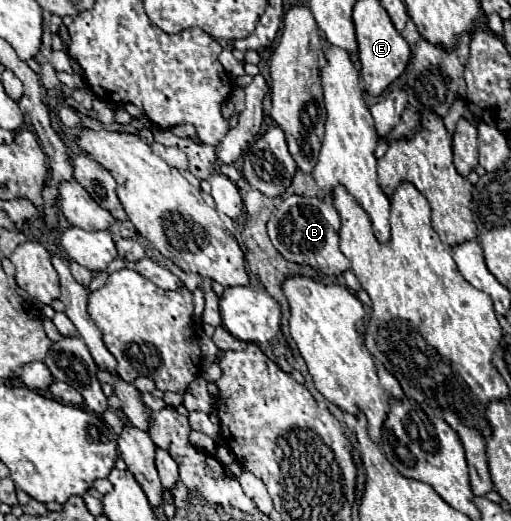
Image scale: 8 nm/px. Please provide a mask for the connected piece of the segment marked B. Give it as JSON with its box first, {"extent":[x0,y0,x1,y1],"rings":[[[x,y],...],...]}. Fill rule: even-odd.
{"extent":[267,196,351,276],"rings":[[[287,196],[267,222],[271,242],[283,258],[295,264],[311,266],[327,276],[339,276],[351,268],[349,260],[339,250],[339,228],[341,218],[335,206],[331,202],[321,202],[307,196]]]}

